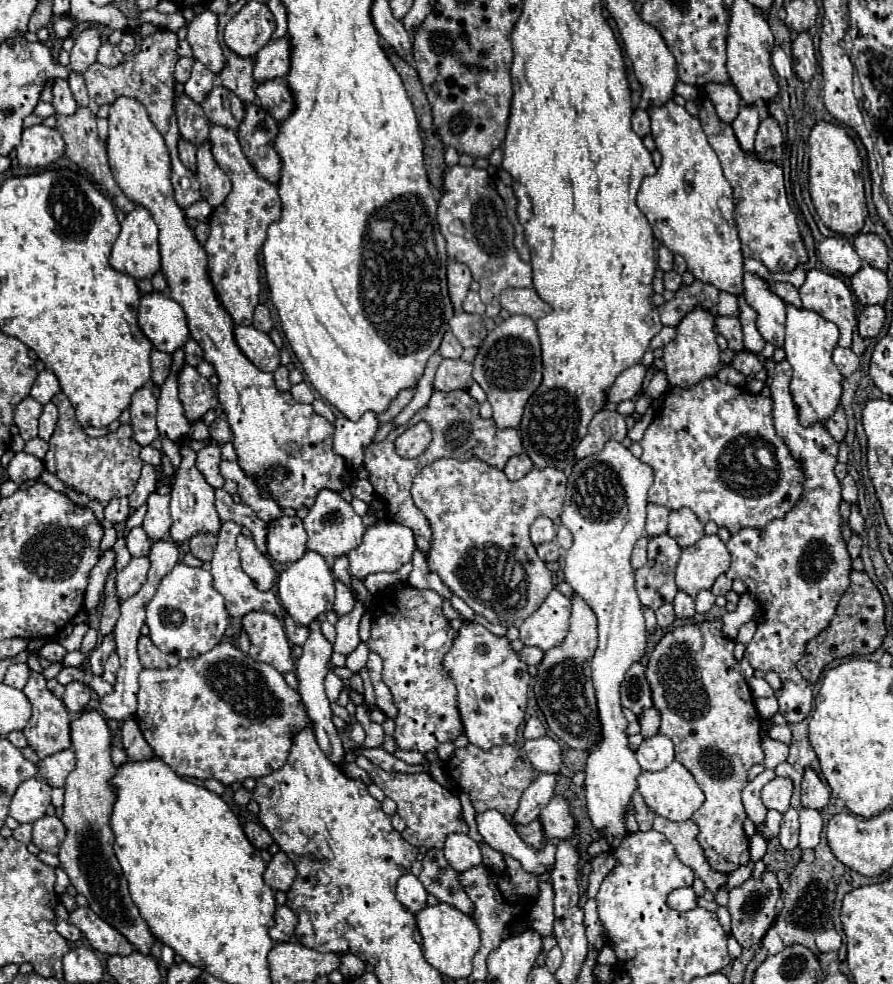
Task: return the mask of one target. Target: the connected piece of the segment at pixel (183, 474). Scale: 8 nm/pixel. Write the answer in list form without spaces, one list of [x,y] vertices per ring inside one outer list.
[[[188,439],[178,443],[180,449],[180,467],[176,469],[174,475],[174,485],[172,485],[172,493],[170,493],[170,511],[172,511],[172,527],[170,527],[170,539],[176,543],[184,543],[188,541],[192,535],[196,533],[218,533],[220,531],[220,517],[216,513],[214,507],[214,487],[208,485],[206,477],[202,475],[202,471],[198,471],[196,467],[196,451],[190,449]]]

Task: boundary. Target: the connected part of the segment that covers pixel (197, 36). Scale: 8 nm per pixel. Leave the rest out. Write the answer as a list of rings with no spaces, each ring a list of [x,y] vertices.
[[[210,9],[198,13],[188,27],[186,41],[190,43],[194,51],[194,59],[202,61],[212,73],[218,73],[224,67],[222,47],[218,43],[218,15],[216,13],[212,13]]]

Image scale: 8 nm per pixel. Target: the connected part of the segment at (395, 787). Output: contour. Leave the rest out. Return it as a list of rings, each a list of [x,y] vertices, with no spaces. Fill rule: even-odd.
[[[372,763],[364,769],[368,769],[368,775],[384,791],[384,795],[390,797],[398,805],[398,815],[406,821],[406,829],[402,837],[414,847],[442,849],[450,833],[468,833],[468,825],[462,819],[460,799],[452,791],[442,787],[438,781],[434,781],[426,771],[422,773],[384,771],[380,767],[372,767]]]

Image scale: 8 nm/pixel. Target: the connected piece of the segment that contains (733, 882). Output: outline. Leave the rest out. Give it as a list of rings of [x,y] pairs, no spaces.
[[[750,861],[748,865],[744,865],[744,867],[736,869],[736,871],[732,871],[732,873],[728,875],[728,881],[726,881],[726,891],[732,891],[734,887],[740,887],[746,879],[750,879],[750,875],[752,875],[752,867],[754,867],[754,863]]]

